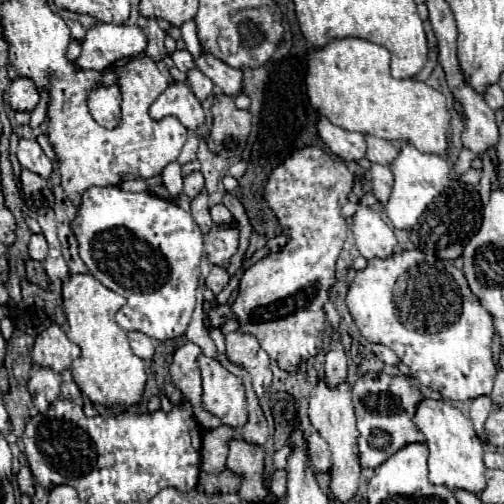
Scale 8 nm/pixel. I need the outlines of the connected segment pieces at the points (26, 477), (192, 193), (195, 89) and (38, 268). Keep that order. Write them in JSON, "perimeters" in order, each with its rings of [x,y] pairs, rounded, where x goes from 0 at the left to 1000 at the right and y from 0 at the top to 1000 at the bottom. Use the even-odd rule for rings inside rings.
{"perimeters":[[[[44,927],[44,931],[36,935],[32,954],[36,954],[40,978],[56,978],[56,982],[67,978],[67,950],[63,950],[63,938],[60,938],[56,927]]],[[[385,339],[373,351],[365,351],[365,383],[377,395],[385,395],[389,387],[397,387],[401,375],[405,375],[405,351],[401,351],[397,339]]],[[[377,137],[373,141],[373,169],[377,169],[381,185],[397,200],[405,200],[409,192],[417,192],[421,188],[421,173],[425,173],[425,165],[401,141],[393,141],[393,137]]],[[[67,514],[52,518],[52,550],[56,550],[56,558],[63,558],[87,573],[95,569],[95,546],[91,546],[79,518],[67,518]]]]}

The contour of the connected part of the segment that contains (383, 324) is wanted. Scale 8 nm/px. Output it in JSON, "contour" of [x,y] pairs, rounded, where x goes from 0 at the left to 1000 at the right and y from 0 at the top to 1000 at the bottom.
{"contour":[[[829,494],[790,498],[774,506],[774,514],[734,514],[730,526],[706,542],[690,573],[690,617],[730,681],[758,681],[774,688],[794,716],[813,728],[821,752],[869,776],[881,792],[925,796],[952,784],[972,784],[980,744],[988,740],[976,708],[976,625],[948,601],[948,589],[933,577],[925,550],[901,530],[897,518],[881,518],[877,538],[881,542],[853,542],[853,526]]]}

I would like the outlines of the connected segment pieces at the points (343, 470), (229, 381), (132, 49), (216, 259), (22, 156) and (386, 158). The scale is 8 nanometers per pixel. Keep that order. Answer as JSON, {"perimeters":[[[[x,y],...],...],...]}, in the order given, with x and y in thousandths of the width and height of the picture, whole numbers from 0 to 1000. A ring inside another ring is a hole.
{"perimeters":[[[[639,748],[619,784],[615,784],[615,839],[627,847],[627,855],[651,875],[655,895],[659,895],[659,978],[671,994],[687,998],[706,974],[710,974],[710,942],[714,942],[714,911],[710,911],[710,851],[706,851],[706,823],[702,823],[702,804],[698,804],[698,784],[694,784],[694,760],[679,756],[663,768],[655,768],[647,760],[647,752]]],[[[401,704],[393,712],[401,732],[401,808],[429,823],[440,843],[480,847],[492,831],[484,764],[452,732],[444,732],[429,712]]],[[[194,46],[175,58],[163,109],[147,121],[155,137],[206,141],[242,113],[274,109],[290,97],[290,73],[274,54]]],[[[421,450],[405,470],[405,502],[421,526],[452,530],[456,510],[472,494],[472,454],[468,450]]],[[[40,276],[32,312],[44,327],[44,335],[67,339],[71,347],[83,347],[83,355],[95,355],[103,343],[103,319],[91,312],[83,292],[71,276]]],[[[726,268],[726,284],[730,284],[730,300],[726,300],[730,319],[754,323],[754,327],[774,327],[778,315],[794,304],[794,292],[802,280],[766,280],[754,272]]]]}

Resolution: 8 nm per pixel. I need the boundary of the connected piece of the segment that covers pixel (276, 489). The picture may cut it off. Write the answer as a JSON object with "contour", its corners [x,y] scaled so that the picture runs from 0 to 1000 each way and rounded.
{"contour":[[[544,935],[540,958],[536,958],[536,974],[560,990],[567,982],[567,935]]]}

